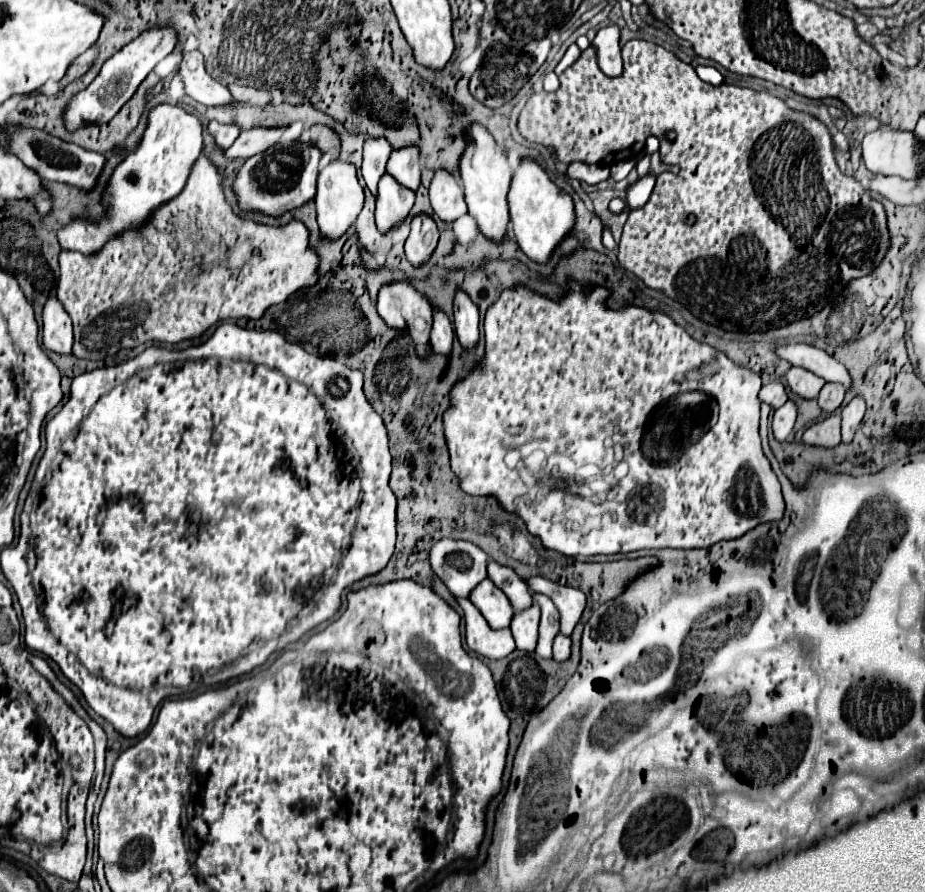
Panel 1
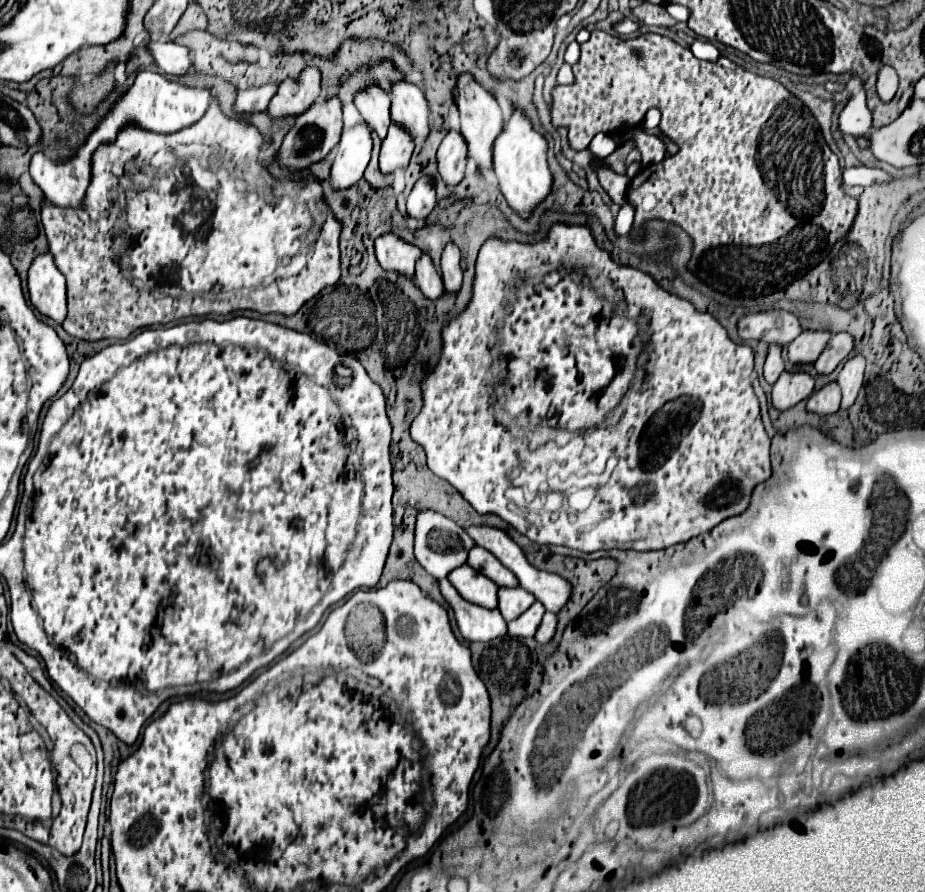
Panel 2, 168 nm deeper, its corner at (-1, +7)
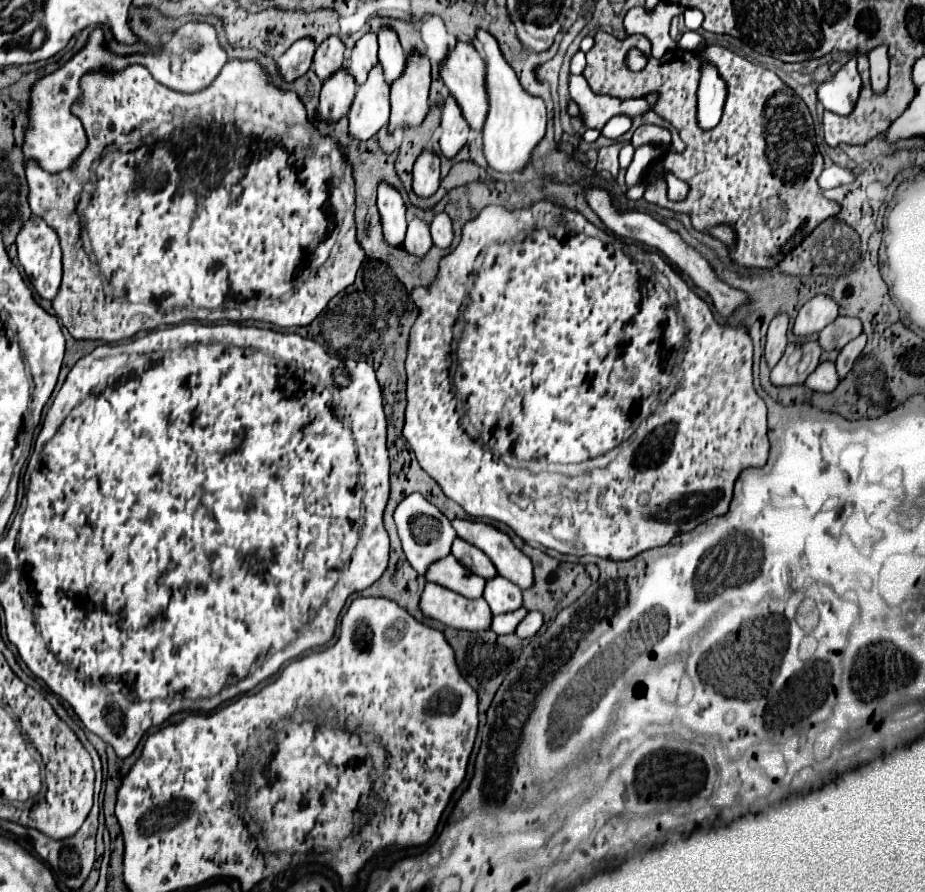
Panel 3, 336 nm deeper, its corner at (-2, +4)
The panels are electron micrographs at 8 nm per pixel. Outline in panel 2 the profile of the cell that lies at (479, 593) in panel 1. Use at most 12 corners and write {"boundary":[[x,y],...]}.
{"boundary":[[467,564],[449,574],[457,592],[497,608],[499,586]]}

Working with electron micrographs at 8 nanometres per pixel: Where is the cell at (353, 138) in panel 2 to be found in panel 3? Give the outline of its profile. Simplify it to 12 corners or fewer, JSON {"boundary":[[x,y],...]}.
{"boundary":[[380,63],[356,91],[350,135],[372,139],[390,117]]}

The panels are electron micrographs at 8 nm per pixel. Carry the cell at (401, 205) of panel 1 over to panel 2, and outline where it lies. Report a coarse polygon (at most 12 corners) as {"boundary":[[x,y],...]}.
{"boundary":[[391,124],[379,154],[379,170],[409,166],[415,142]]}

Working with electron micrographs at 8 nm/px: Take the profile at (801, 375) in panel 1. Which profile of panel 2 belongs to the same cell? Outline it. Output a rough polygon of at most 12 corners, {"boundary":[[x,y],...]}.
{"boundary":[[805,330],[789,344],[793,366],[815,364],[827,348],[827,332]]}

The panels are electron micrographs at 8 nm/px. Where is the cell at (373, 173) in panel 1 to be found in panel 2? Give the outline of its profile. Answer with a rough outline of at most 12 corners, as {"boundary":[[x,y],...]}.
{"boundary":[[377,86],[355,96],[363,120],[383,142],[391,102]]}

